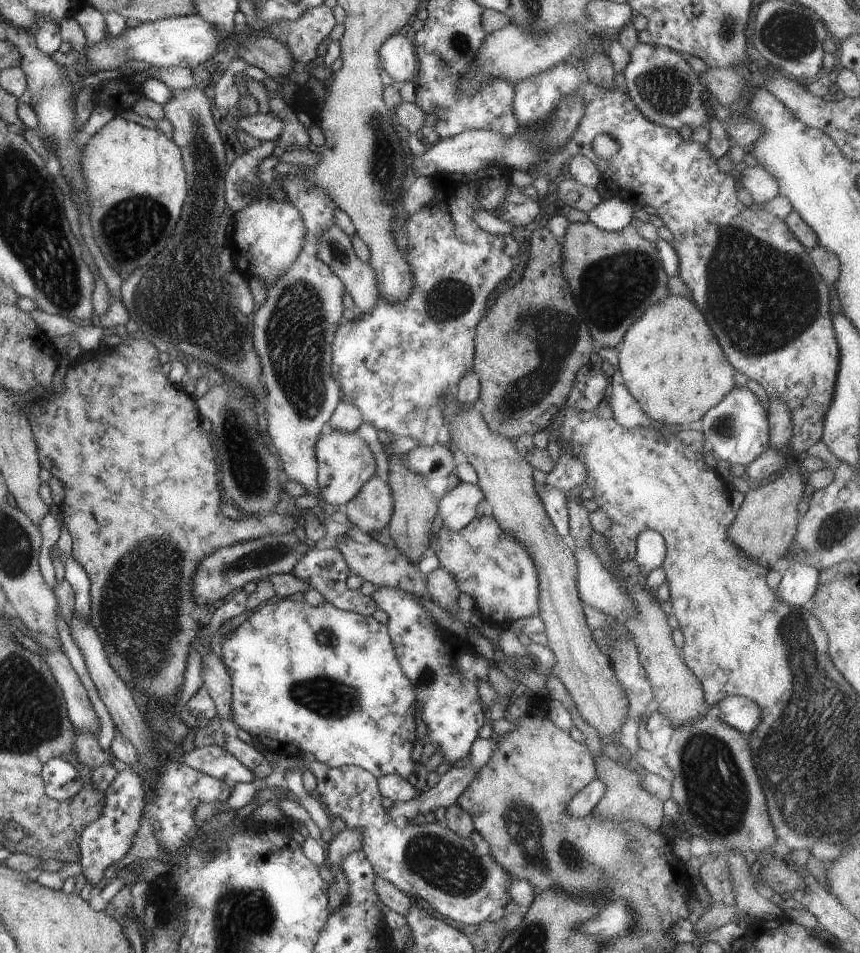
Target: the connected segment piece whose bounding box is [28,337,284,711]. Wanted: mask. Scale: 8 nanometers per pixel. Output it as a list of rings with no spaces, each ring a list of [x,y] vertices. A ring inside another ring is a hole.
[[[126,338],[112,350],[84,351],[76,360],[71,361],[66,378],[64,378],[64,390],[48,396],[46,400],[36,401],[32,404],[32,410],[28,415],[32,424],[34,442],[37,442],[37,451],[41,466],[51,472],[51,476],[60,478],[64,484],[64,501],[59,505],[62,512],[64,524],[73,538],[72,558],[86,569],[91,582],[91,621],[102,641],[106,658],[110,666],[120,674],[124,682],[132,682],[132,686],[144,692],[150,700],[158,701],[165,707],[174,710],[174,705],[179,699],[184,683],[184,672],[192,649],[192,642],[203,634],[203,627],[199,620],[193,619],[191,613],[196,609],[192,600],[192,574],[200,560],[204,560],[210,553],[226,546],[232,546],[236,542],[262,538],[268,534],[284,534],[282,522],[284,513],[272,512],[266,516],[245,516],[243,519],[235,520],[224,517],[220,512],[220,504],[224,500],[220,491],[220,474],[218,462],[216,462],[216,451],[210,444],[210,435],[204,432],[200,426],[200,414],[195,399],[188,396],[180,386],[172,384],[165,374],[162,374],[162,364],[158,360],[158,348],[147,340]]]

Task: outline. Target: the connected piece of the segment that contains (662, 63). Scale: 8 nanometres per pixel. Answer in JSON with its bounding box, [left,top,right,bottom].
[624,42,730,160]

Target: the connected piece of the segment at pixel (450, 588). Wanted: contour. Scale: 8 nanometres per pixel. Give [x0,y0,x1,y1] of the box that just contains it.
[426,567,459,613]

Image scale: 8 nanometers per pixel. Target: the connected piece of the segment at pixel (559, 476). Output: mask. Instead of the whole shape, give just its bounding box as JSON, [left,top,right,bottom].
[546,447,587,493]

